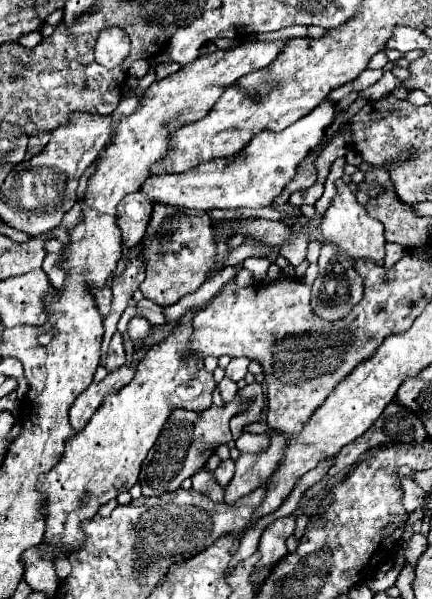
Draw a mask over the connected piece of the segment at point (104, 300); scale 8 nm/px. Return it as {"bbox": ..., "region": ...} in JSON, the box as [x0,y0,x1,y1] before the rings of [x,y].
{"bbox":[93,287,111,317],"region":[[[101,287],[101,289],[93,289],[93,295],[97,299],[97,307],[99,307],[99,313],[103,317],[109,315],[109,307],[111,307],[111,289],[109,287]]]}

